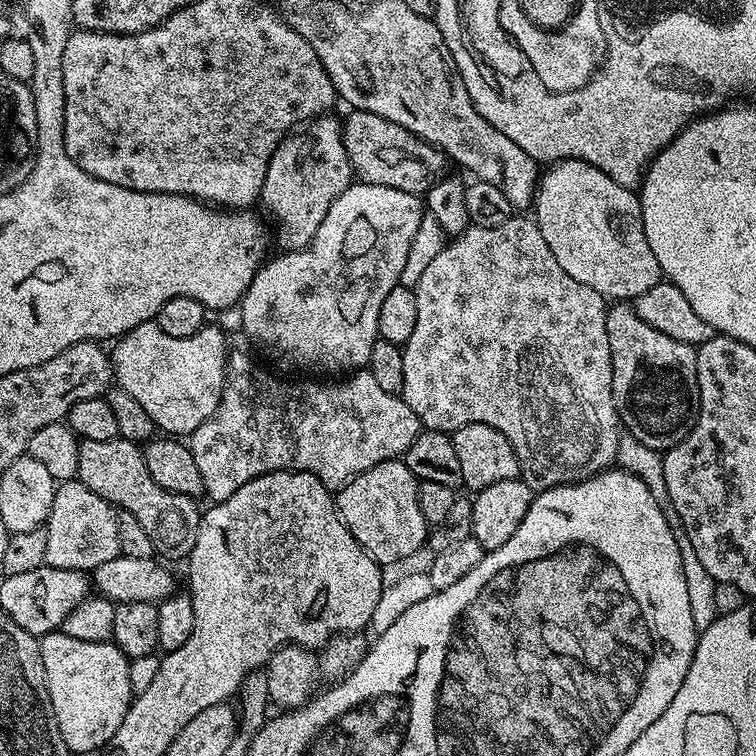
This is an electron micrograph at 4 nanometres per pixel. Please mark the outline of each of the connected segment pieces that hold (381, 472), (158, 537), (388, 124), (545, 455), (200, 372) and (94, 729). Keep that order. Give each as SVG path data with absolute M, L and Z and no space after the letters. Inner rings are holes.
M403 459L387 460L358 474L335 493L334 499L340 521L371 560L381 566L396 564L414 555L429 539L430 525L422 518L422 509L418 506L418 481Z
M123 438L94 442L80 440L78 450L78 480L86 485L98 498L121 511L134 514L142 525L142 530L150 537L155 555L160 558L169 556L176 560L186 558L194 550L198 538L201 509L196 509L197 501L191 496L166 490L150 478L150 470L144 465L144 454L139 443Z
M355 110L347 114L349 116L342 120L346 154L352 163L353 173L363 183L424 194L445 175L446 157L435 145L415 136L398 122L392 122L378 114Z
M513 214L506 222L502 222L502 226L493 228L468 227L461 236L445 243L438 258L426 266L422 278L418 278L414 285L418 322L414 322L414 334L410 334L402 346L402 399L410 406L410 410L414 410L421 425L433 432L451 434L467 424L485 424L494 426L498 434L506 434L506 442L510 442L510 446L514 446L514 454L518 454L519 479L525 480L537 493L542 493L563 484L578 484L613 467L616 464L622 425L612 397L612 363L610 338L606 338L608 308L605 298L598 294L598 290L590 290L590 286L582 286L582 282L570 278L570 274L558 266L558 258L554 258L550 246L546 246L546 238L542 238L542 230L538 230L535 219L528 217L527 220L524 216L527 215Z
M147 320L111 345L115 383L150 414L161 433L173 438L187 437L219 406L230 347L224 341L225 329L217 327L206 326L198 334L190 334L190 338L170 338L170 334L158 330L155 320Z
M62 630L49 632L39 637L42 666L46 674L46 686L50 694L50 702L54 706L54 718L58 722L58 730L66 742L69 753L96 752L112 741L118 726L122 726L122 718L126 718L126 710L132 705L134 693L130 686L130 661L118 646L109 641L82 642L80 638L70 638Z

